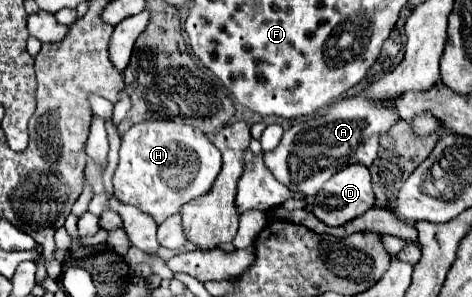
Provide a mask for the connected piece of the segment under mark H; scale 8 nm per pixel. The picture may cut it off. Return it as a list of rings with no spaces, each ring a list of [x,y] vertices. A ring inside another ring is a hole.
[[[149,120],[131,126],[121,138],[113,188],[121,202],[137,206],[161,224],[171,214],[177,214],[185,202],[209,192],[219,170],[221,154],[201,130],[169,120]]]

